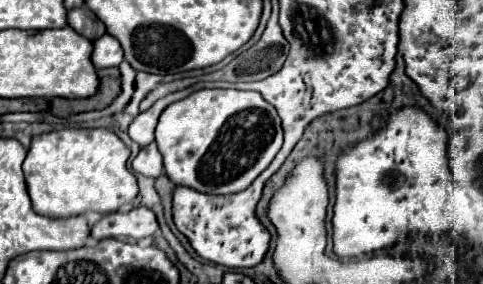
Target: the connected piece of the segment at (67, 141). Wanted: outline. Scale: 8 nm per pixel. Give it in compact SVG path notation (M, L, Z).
M63 128L63 130L33 136L27 158L23 162L27 192L29 192L33 210L43 216L67 218L67 216L83 214L87 210L109 214L109 212L117 212L123 204L131 204L139 194L139 188L137 188L135 174L127 170L129 154L131 154L129 148L107 128Z

